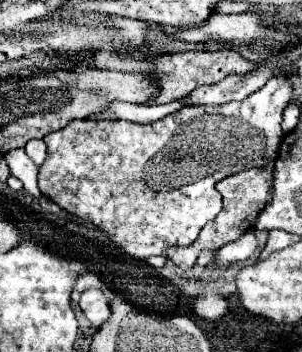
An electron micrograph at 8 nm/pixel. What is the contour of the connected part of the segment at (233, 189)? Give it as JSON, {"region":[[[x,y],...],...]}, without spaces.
{"region":[[[267,165],[267,167],[251,167],[247,171],[235,173],[235,175],[227,177],[227,179],[219,181],[217,191],[223,195],[223,209],[217,215],[215,223],[207,223],[207,227],[203,227],[203,231],[191,243],[191,247],[179,247],[179,249],[167,251],[167,259],[171,259],[175,265],[179,265],[183,269],[191,269],[201,251],[217,251],[223,245],[239,239],[245,231],[249,231],[255,225],[255,219],[257,219],[259,211],[265,207],[265,201],[269,199],[271,185],[273,185],[273,167],[271,165]]]}

